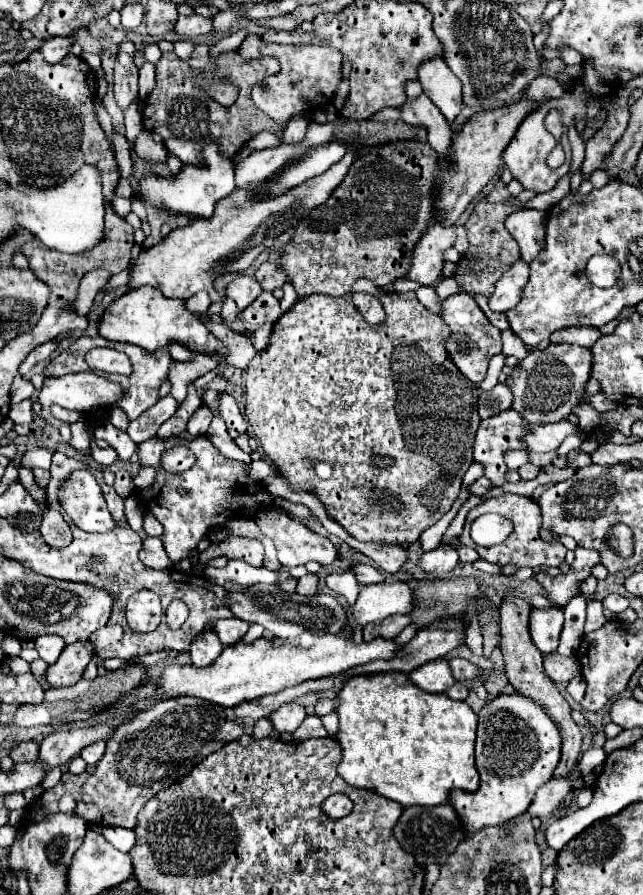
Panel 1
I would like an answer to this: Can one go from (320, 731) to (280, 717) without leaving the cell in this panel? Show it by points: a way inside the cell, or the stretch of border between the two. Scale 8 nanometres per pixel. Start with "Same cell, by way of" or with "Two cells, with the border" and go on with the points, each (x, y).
Two cells, with the border (293, 733), (302, 725), (302, 722), (307, 718), (307, 716)

